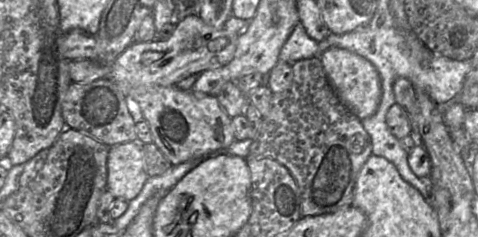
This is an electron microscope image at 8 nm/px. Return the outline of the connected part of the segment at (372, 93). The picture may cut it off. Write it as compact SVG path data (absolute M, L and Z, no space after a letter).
M330 47L321 55L329 84L340 101L360 120L372 116L378 109L381 96L381 78L375 66L366 58L338 47Z

